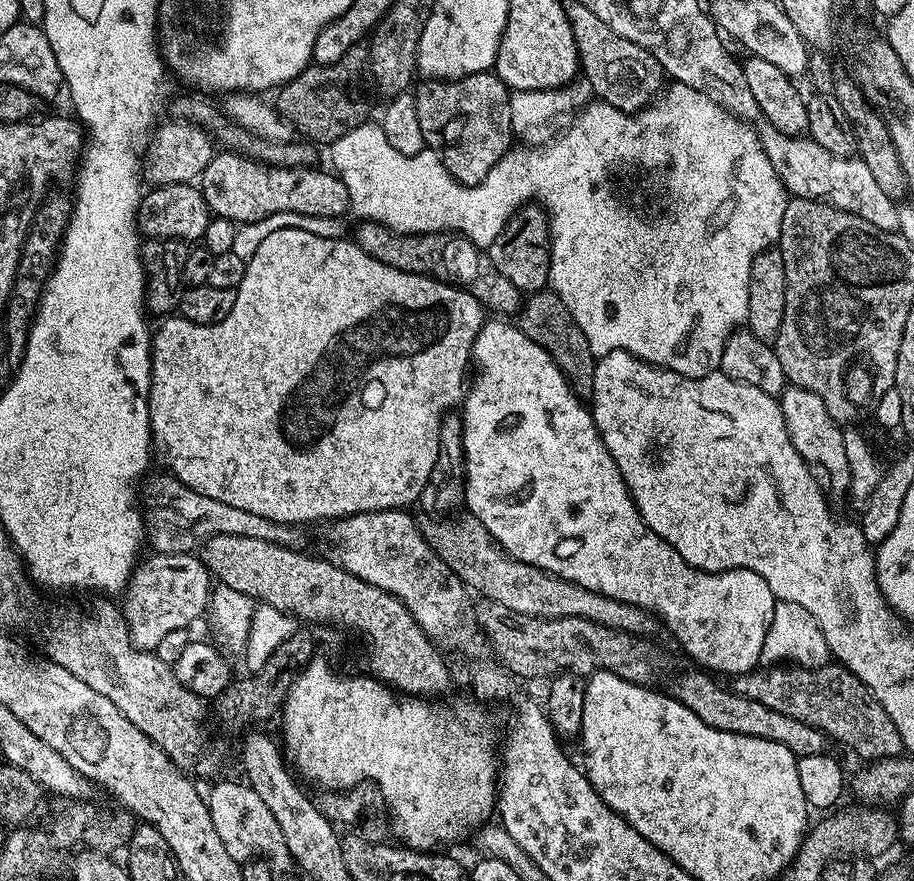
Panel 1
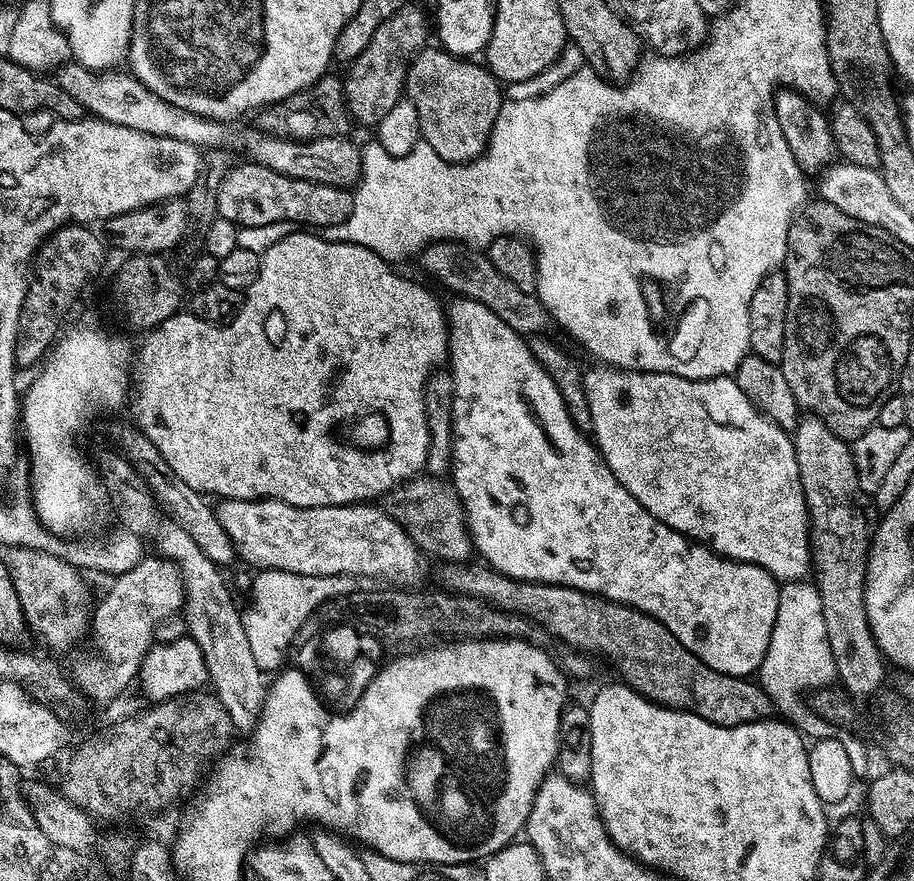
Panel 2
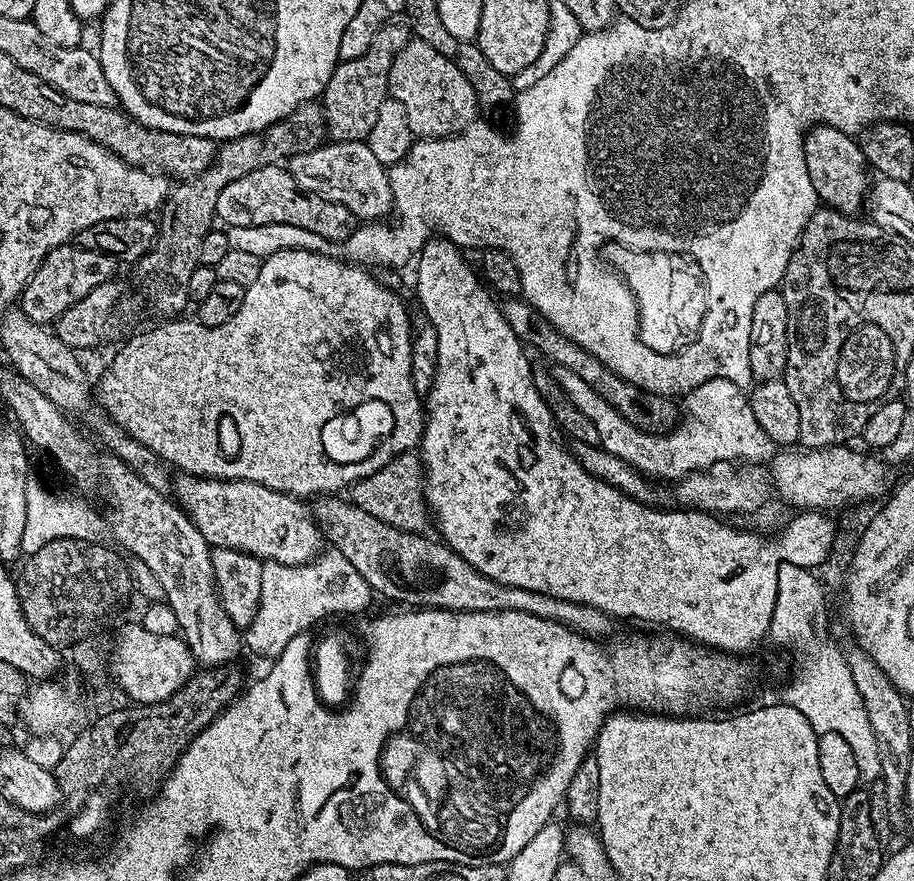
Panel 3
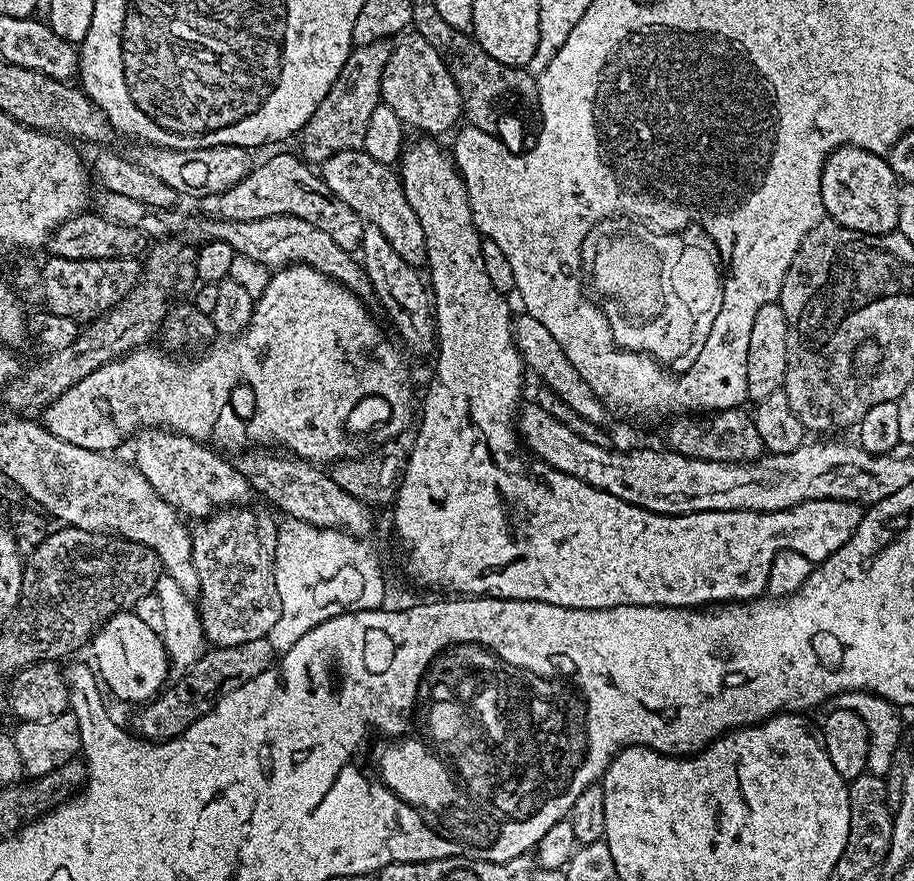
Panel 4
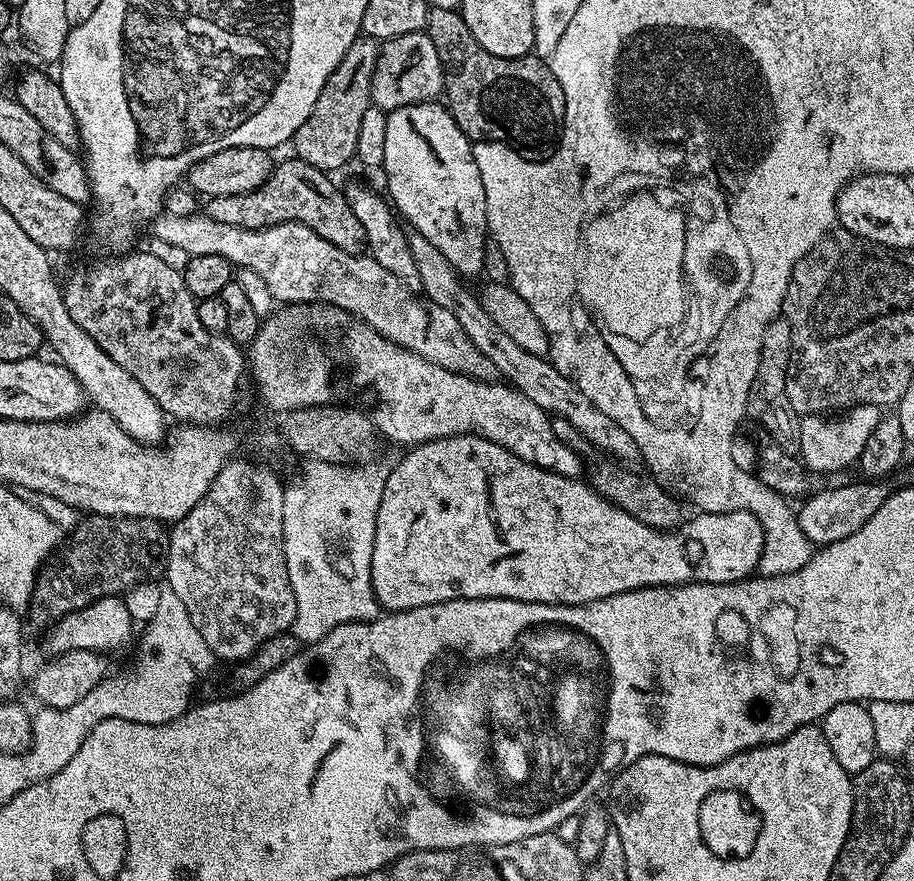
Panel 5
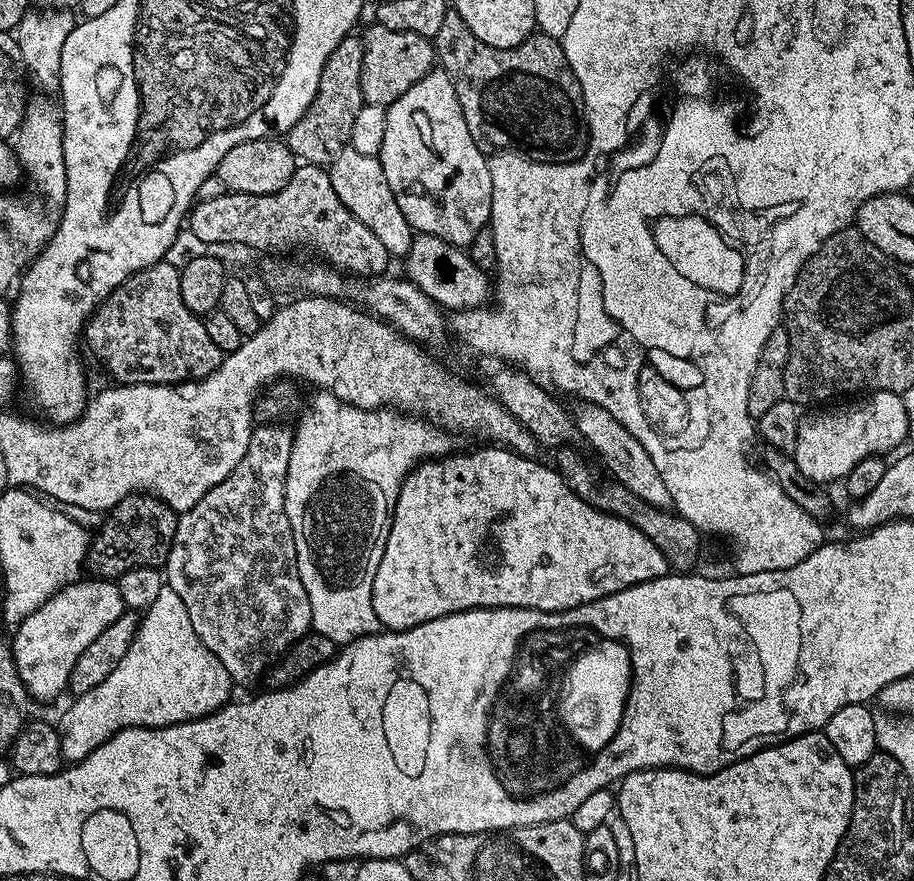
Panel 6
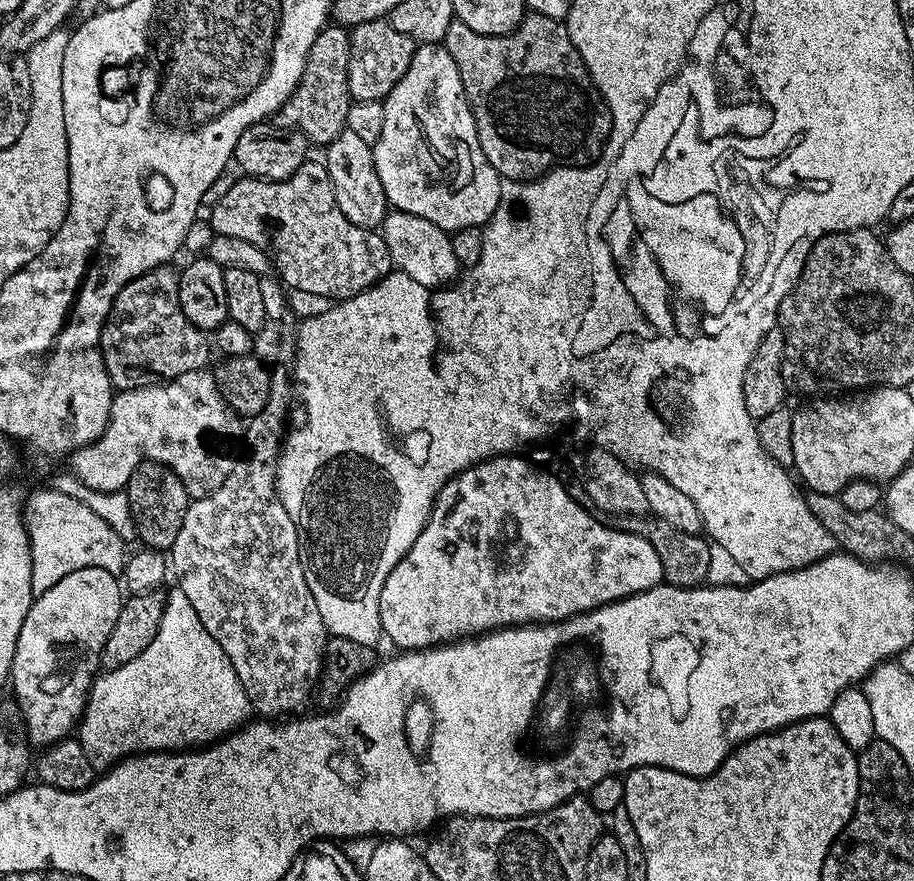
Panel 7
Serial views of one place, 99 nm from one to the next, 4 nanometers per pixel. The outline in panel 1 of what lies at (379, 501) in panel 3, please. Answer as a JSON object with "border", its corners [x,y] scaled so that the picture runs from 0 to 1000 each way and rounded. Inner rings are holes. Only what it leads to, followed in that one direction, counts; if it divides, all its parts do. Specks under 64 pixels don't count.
{"border":[[[499,583],[493,588],[468,588],[468,591],[460,595],[460,604],[475,624],[475,629],[479,629],[479,633],[484,633],[484,638],[488,638],[488,642],[492,642],[492,647],[501,652],[509,667],[522,678],[549,683],[549,688],[558,688],[558,692],[567,692],[567,697],[580,697],[584,701],[605,704],[636,699],[651,708],[701,724],[712,723],[712,717],[720,713],[718,700],[705,690],[663,679],[619,656],[602,652],[589,642],[580,642],[565,636],[538,610],[536,602],[532,602],[532,597],[523,593],[521,586],[503,585]]]}

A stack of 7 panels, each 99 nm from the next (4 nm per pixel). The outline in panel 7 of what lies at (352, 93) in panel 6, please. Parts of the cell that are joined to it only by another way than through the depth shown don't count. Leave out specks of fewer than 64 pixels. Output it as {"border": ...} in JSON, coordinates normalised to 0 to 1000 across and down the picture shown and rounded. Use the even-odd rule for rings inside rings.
{"border":[[[376,30],[354,31],[348,39],[344,52],[339,52],[330,89],[322,107],[307,120],[304,136],[312,141],[312,146],[324,146],[334,151],[338,165],[358,166],[361,161],[365,161],[365,157],[370,157],[370,152],[377,149],[379,129],[386,116],[381,96],[382,84],[382,33]]]}

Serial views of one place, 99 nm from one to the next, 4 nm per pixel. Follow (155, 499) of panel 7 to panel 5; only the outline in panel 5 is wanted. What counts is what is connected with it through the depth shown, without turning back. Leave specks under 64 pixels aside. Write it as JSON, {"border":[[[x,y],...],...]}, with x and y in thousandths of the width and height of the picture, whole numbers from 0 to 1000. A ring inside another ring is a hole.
{"border":[[[97,585],[84,595],[75,608],[65,625],[58,627],[49,637],[48,644],[39,653],[34,683],[28,691],[28,704],[33,711],[35,708],[45,715],[49,714],[74,696],[92,691],[113,678],[135,675],[155,659],[174,657],[183,648],[186,604],[172,590]]]}

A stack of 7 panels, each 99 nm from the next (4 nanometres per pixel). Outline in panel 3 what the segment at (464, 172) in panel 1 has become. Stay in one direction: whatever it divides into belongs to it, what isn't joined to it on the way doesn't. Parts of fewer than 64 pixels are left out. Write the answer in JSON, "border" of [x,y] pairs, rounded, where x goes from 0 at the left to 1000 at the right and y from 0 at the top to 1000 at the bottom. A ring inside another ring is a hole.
{"border":[[[454,43],[435,57],[431,75],[427,75],[425,107],[428,112],[440,116],[444,134],[449,134],[449,148],[455,157],[498,154],[523,132],[521,103],[514,98],[514,89],[510,89],[488,61],[479,61],[475,52]]]}

